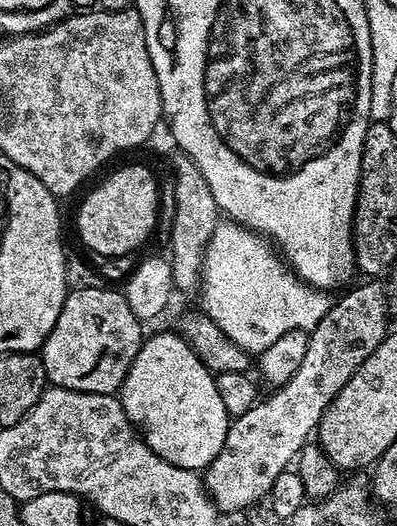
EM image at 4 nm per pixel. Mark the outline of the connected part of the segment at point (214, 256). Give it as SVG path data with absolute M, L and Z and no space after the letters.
M232 222L218 223L211 242L207 242L200 292L200 311L209 316L235 346L250 354L267 350L271 342L288 332L312 332L331 303L330 293L300 280L264 236Z

